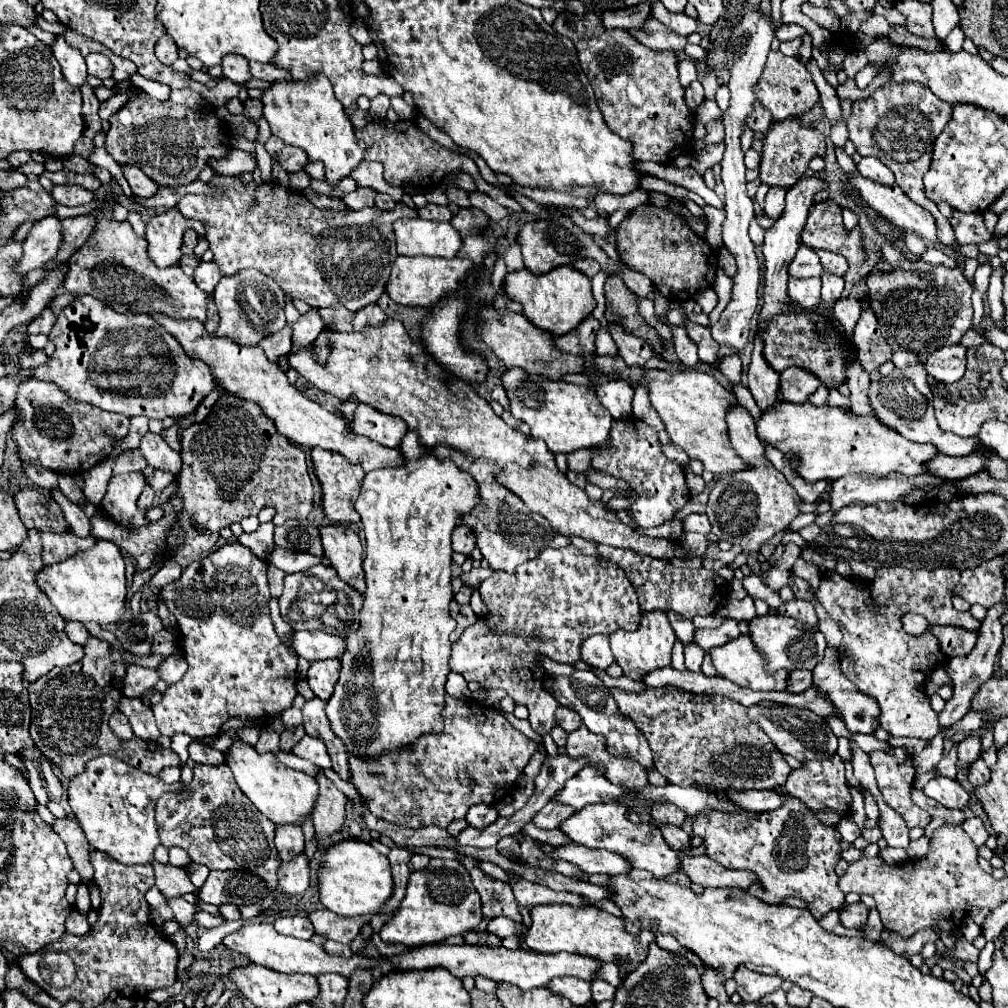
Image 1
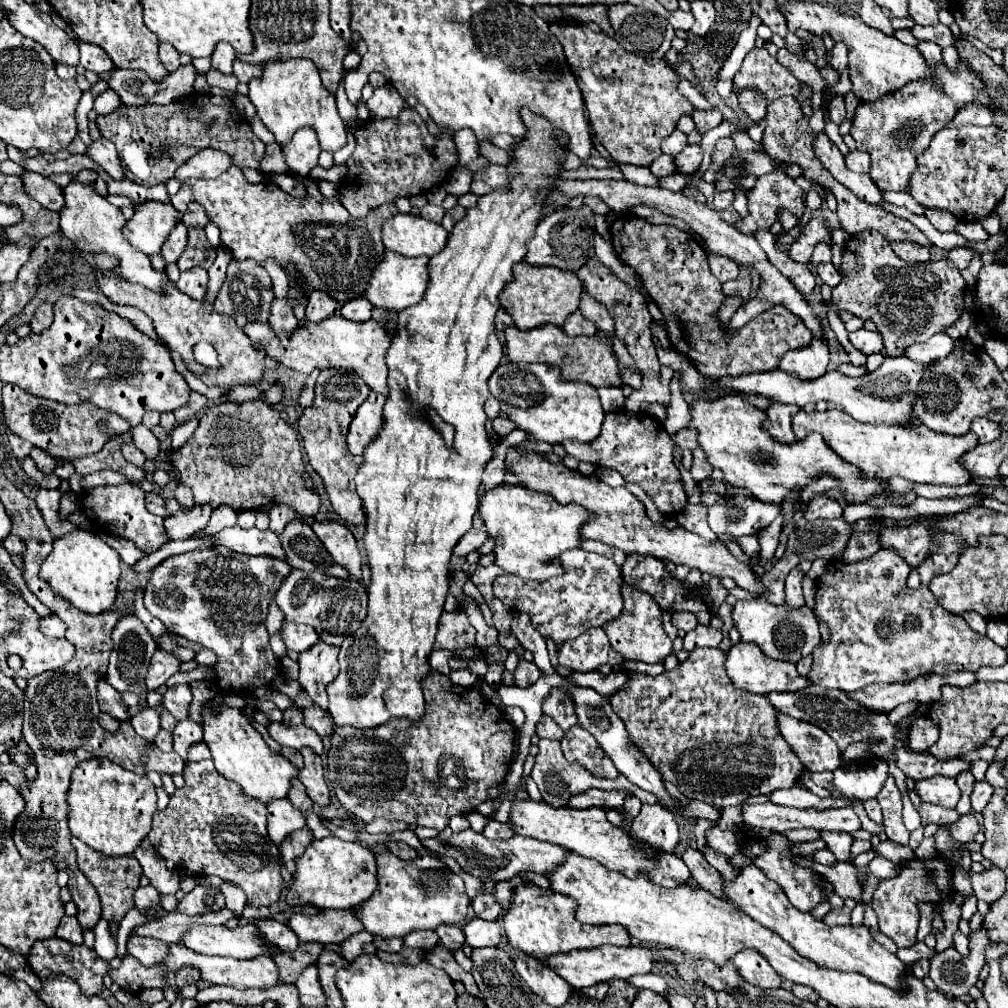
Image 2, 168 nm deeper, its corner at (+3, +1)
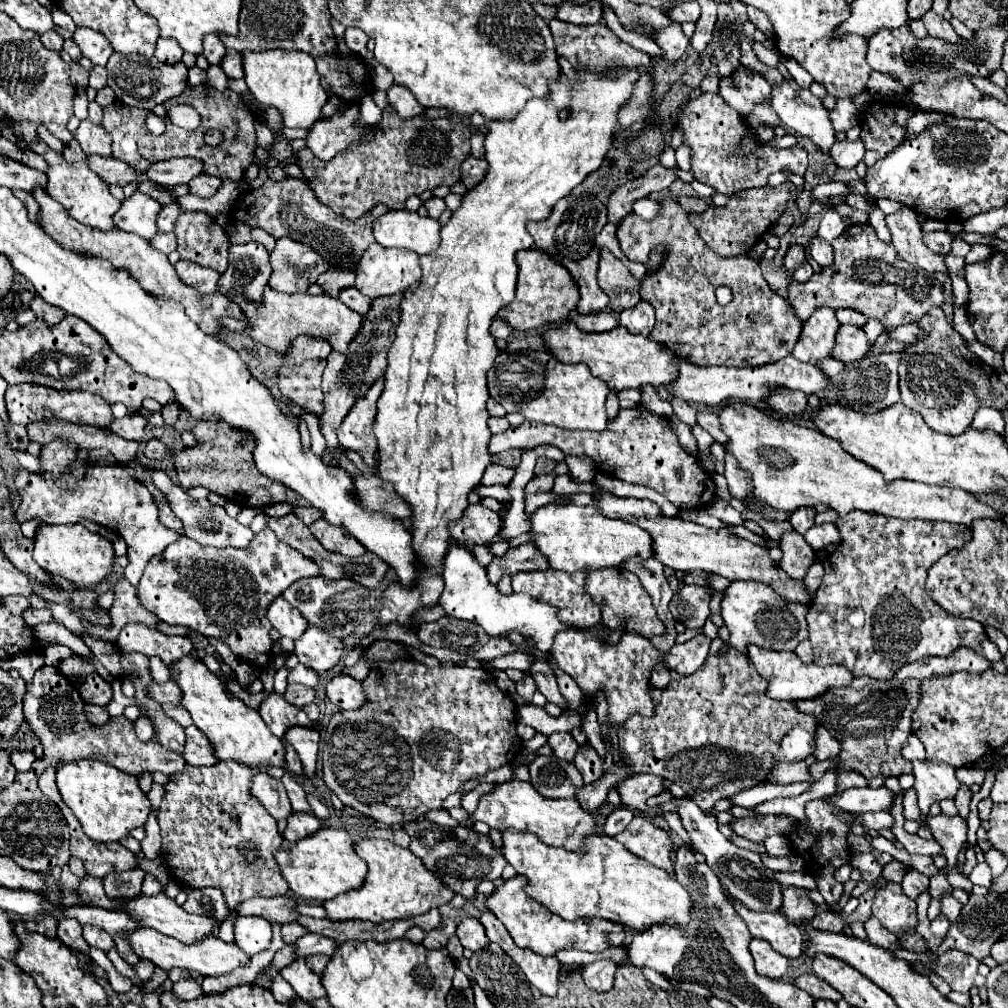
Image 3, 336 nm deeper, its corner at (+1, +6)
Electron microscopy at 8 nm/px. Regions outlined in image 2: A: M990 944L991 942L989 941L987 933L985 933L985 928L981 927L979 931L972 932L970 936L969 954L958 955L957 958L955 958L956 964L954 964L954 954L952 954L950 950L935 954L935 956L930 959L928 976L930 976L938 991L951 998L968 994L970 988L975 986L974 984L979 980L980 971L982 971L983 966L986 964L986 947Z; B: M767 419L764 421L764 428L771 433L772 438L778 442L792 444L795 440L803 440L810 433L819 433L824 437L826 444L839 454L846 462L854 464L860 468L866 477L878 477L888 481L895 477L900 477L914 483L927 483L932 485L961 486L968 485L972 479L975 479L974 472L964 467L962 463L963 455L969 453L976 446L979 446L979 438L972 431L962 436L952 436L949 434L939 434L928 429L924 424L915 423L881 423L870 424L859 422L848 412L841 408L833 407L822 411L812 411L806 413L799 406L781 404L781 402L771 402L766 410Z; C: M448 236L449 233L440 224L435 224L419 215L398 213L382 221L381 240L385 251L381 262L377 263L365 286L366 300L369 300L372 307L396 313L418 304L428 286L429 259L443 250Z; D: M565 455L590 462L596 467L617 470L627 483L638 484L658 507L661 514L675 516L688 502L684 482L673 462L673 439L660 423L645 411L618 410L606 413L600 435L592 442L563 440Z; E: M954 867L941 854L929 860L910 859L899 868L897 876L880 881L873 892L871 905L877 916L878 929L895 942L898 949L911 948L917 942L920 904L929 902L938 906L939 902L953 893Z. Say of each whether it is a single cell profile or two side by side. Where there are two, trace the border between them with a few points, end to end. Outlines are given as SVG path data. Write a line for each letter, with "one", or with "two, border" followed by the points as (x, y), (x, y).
A: one
B: two, border (801, 409), (792, 416), (791, 426), (796, 439)
C: two, border (385, 249), (391, 249), (408, 256), (424, 255), (428, 259)
D: one
E: one

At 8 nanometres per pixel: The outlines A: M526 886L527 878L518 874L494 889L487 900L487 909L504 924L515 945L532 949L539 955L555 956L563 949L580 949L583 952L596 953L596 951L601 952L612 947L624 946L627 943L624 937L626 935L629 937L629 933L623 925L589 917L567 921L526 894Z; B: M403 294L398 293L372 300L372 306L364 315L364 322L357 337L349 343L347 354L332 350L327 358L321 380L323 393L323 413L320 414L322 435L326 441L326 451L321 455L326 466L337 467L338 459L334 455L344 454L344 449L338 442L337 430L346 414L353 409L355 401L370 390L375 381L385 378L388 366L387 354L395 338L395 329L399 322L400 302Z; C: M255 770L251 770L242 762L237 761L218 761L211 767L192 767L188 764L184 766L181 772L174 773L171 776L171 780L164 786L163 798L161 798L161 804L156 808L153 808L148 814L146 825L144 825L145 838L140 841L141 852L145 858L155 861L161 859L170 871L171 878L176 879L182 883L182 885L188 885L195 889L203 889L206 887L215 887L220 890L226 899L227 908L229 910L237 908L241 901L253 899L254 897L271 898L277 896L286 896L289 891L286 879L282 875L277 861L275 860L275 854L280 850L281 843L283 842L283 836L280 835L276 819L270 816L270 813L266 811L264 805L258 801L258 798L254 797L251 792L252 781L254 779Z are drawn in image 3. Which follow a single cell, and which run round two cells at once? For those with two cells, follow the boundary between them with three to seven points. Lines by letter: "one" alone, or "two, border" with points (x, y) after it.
A: one
B: one
C: two, border (157, 807), (156, 817), (161, 836), (159, 857)

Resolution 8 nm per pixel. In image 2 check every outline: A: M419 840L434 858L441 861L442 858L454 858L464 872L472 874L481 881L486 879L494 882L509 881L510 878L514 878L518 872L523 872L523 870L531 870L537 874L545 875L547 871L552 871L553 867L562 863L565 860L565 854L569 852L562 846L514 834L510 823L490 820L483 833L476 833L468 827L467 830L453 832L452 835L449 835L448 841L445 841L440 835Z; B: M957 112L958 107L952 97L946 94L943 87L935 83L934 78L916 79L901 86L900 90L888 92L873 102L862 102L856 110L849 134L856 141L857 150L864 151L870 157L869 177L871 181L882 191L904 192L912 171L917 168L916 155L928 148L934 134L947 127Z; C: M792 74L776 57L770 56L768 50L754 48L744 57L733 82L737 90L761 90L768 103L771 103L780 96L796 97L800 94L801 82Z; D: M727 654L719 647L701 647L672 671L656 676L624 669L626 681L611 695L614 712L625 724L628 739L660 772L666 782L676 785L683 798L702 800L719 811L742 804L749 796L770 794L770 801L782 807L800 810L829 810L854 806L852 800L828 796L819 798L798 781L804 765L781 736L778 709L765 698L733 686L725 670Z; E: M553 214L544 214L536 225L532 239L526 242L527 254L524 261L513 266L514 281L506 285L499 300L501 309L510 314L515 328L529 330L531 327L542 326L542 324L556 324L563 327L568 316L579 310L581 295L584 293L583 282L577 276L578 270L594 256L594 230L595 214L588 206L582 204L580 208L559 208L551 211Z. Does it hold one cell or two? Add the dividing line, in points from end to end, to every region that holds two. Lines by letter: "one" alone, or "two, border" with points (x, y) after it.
A: two, border (483, 832), (490, 839), (505, 839), (515, 834)
B: one
C: one
D: two, border (798, 782), (787, 788), (775, 789), (770, 794)
E: two, border (524, 261), (532, 265), (552, 265), (559, 269), (576, 273)

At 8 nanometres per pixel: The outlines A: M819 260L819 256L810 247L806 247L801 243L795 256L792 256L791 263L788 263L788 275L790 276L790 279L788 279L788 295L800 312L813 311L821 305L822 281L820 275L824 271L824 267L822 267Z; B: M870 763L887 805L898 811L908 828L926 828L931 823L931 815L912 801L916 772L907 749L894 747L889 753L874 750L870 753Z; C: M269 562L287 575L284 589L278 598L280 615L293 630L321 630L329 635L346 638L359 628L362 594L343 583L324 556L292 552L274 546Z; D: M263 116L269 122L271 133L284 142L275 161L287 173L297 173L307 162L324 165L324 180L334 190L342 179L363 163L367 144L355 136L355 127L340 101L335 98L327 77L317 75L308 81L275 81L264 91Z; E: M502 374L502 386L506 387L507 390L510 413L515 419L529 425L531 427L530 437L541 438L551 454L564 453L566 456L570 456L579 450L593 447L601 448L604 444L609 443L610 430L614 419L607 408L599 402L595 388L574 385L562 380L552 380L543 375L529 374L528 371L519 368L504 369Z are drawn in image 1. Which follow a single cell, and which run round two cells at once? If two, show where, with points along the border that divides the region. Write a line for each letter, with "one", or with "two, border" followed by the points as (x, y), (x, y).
A: two, border (819, 277), (804, 278), (790, 278)
B: one
C: two, border (325, 562), (306, 569), (287, 574)
D: two, border (284, 145), (289, 144), (300, 148), (309, 161)
E: one

